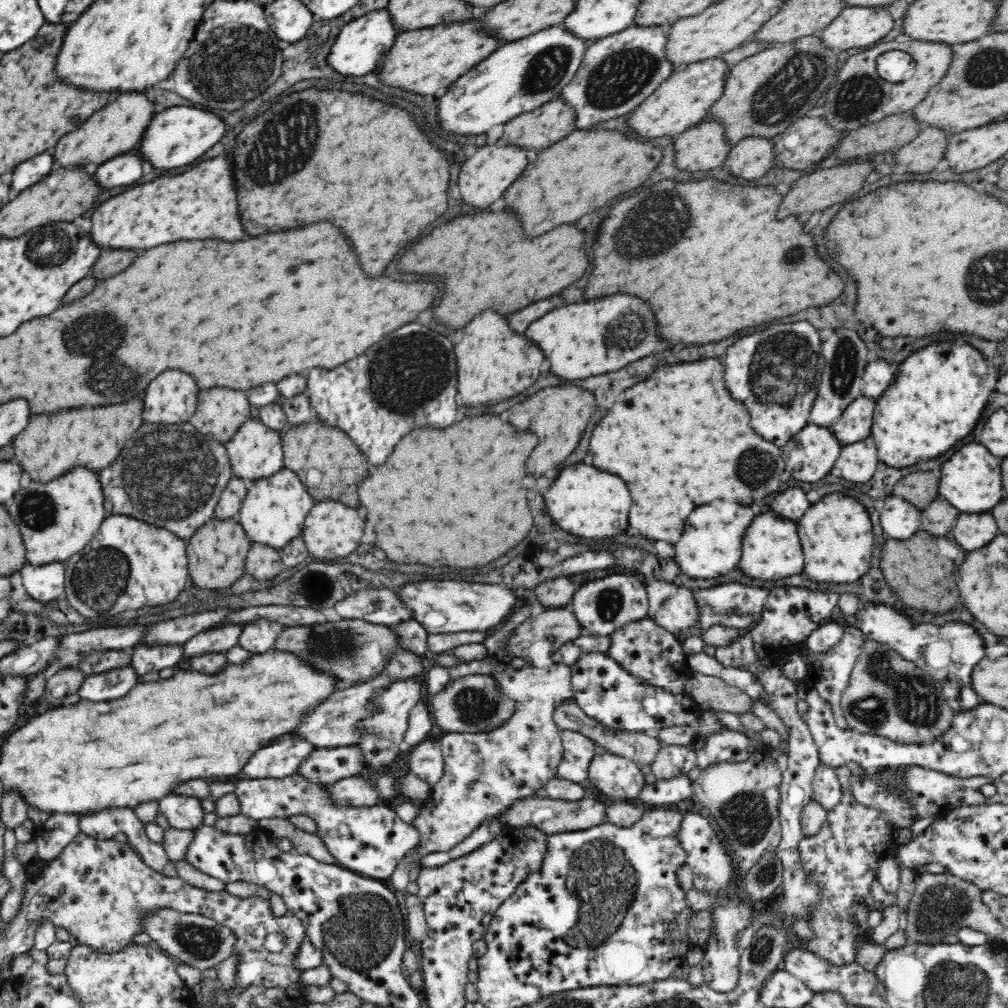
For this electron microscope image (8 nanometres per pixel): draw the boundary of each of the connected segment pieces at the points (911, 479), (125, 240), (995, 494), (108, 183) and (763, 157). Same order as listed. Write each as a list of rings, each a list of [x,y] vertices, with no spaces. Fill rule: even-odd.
[[[916,472],[904,476],[892,490],[892,494],[924,510],[938,496],[938,478],[932,472]]]
[[[222,156],[202,162],[184,174],[154,178],[148,184],[120,193],[96,206],[91,218],[91,237],[104,249],[148,250],[174,240],[216,238],[234,242],[244,238],[230,162]]]
[[[982,444],[962,446],[948,462],[942,464],[940,496],[960,512],[990,512],[1002,500],[1000,458],[992,456]]]
[[[134,150],[132,156],[130,156],[130,152],[116,154],[115,157],[95,167],[95,179],[99,182],[102,190],[132,184],[142,178],[144,162],[146,160],[142,158],[140,150]]]
[[[762,136],[742,138],[732,146],[724,165],[734,176],[746,180],[762,178],[777,165],[774,145],[772,139]]]

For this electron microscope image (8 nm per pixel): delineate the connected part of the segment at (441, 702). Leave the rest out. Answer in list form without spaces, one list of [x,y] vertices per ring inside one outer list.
[[[469,674],[451,682],[430,700],[433,722],[445,734],[450,732],[488,732],[506,720],[513,703],[504,698],[497,681],[486,674]]]

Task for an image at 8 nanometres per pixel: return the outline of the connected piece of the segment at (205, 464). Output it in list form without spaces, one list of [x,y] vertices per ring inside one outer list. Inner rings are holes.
[[[187,421],[177,424],[143,423],[136,434],[128,438],[116,462],[98,474],[105,507],[111,515],[128,515],[172,530],[188,542],[198,526],[215,517],[216,505],[233,472],[225,443],[200,433]],[[162,496],[164,506],[158,506]]]

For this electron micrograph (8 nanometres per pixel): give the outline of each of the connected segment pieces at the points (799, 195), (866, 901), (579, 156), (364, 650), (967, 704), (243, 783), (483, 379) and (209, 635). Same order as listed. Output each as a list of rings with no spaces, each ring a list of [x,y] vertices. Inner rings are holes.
[[[865,160],[863,162],[852,162],[845,165],[837,165],[834,167],[820,169],[812,174],[800,177],[800,180],[792,186],[792,190],[784,196],[780,210],[778,210],[778,218],[786,218],[790,214],[802,214],[802,212],[816,212],[816,210],[824,210],[830,208],[836,202],[846,200],[848,196],[852,196],[854,192],[858,192],[864,186],[864,180],[868,178],[868,174],[874,170],[875,163],[873,160]]]
[[[847,766],[834,767],[834,772],[836,772],[842,790],[840,802],[828,811],[826,822],[816,835],[804,836],[799,842],[799,853],[804,870],[809,873],[809,880],[817,882],[822,890],[821,903],[811,912],[809,920],[814,937],[811,940],[802,940],[797,937],[793,944],[819,954],[836,966],[844,966],[856,962],[859,944],[869,938],[868,913],[877,909],[871,893],[871,884],[877,879],[879,866],[885,859],[882,858],[882,852],[884,850],[894,852],[897,848],[894,848],[896,834],[888,820],[876,809],[865,807],[856,802],[850,788],[852,774]]]
[[[576,130],[542,150],[524,174],[506,190],[508,208],[522,218],[526,236],[538,236],[558,224],[580,220],[610,198],[638,188],[662,160],[662,150],[616,130]],[[574,186],[574,190],[572,190]],[[580,206],[580,212],[578,212]]]
[[[348,620],[328,622],[316,626],[284,627],[276,636],[276,650],[294,652],[304,658],[314,670],[334,674],[340,684],[359,684],[368,681],[386,670],[386,660],[392,650],[399,648],[398,637],[391,627],[365,622],[364,620]]]
[[[882,602],[861,604],[854,616],[843,614],[841,626],[854,627],[864,633],[866,641],[889,644],[904,660],[912,661],[940,682],[947,703],[956,710],[972,710],[982,701],[972,687],[972,670],[984,658],[984,640],[978,632],[964,622],[948,622],[938,626],[936,622],[916,621]]]
[[[298,773],[286,778],[262,778],[259,780],[236,778],[236,796],[241,813],[256,821],[261,818],[285,818],[304,815],[317,825],[316,836],[337,860],[337,864],[366,877],[385,881],[395,871],[399,862],[416,847],[419,833],[404,824],[387,804],[376,806],[350,806],[338,804],[329,792],[332,784],[312,782]]]
[[[484,310],[464,328],[462,342],[456,346],[456,358],[460,402],[466,406],[478,406],[502,402],[532,386],[540,376],[544,352],[524,334],[514,332],[508,318],[496,314],[496,310]]]
[[[226,623],[212,629],[206,629],[187,640],[184,644],[186,658],[206,654],[206,652],[222,652],[230,650],[238,644],[244,625],[238,623]]]

